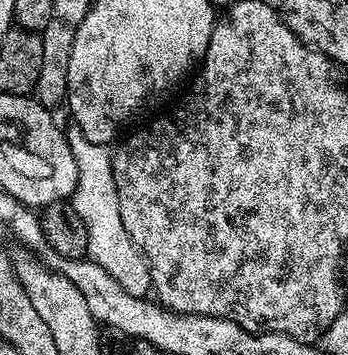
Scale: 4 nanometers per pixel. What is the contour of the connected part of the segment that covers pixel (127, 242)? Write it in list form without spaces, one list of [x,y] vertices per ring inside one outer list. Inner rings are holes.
[[[69,119],[64,129],[72,156],[76,159],[78,186],[72,195],[72,204],[76,208],[76,216],[80,216],[80,220],[84,220],[84,228],[88,228],[89,261],[100,264],[100,268],[104,268],[104,272],[124,288],[124,292],[137,298],[147,297],[152,290],[150,265],[128,232],[124,232],[124,220],[120,220],[120,196],[116,196],[111,164],[113,153],[105,144],[90,142],[74,119]]]

